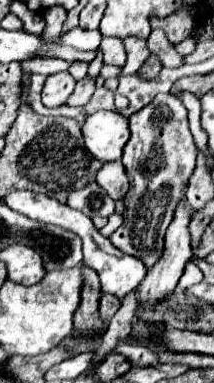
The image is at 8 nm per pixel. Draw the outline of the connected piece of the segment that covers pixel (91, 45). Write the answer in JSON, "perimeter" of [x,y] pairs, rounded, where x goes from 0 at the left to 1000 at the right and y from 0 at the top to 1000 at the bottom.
{"perimeter":[[[350,70],[350,76],[332,76],[276,97],[276,117],[341,123],[369,133],[444,133],[463,123],[463,107],[472,107],[463,78],[411,81],[379,76],[379,70]]]}

